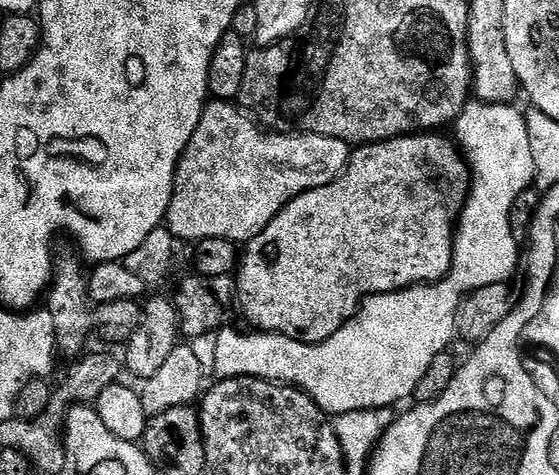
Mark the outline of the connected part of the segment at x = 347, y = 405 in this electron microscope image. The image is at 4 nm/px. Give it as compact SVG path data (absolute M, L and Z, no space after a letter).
M470 100L464 106L463 111L454 123L455 141L459 149L463 152L465 159L469 165L470 171L470 185L469 195L467 201L464 203L464 209L461 210L459 219L457 221L456 229L453 237L452 246L452 262L451 270L445 281L437 284L426 284L424 286L408 287L406 290L398 290L394 293L373 294L364 299L360 304L360 309L356 311L354 317L349 320L342 328L338 328L338 332L334 332L334 336L330 336L330 340L325 342L317 342L309 344L306 342L299 342L293 338L287 338L281 334L269 334L267 332L248 332L252 334L239 334L236 330L228 330L224 328L215 335L216 343L212 346L212 366L216 369L215 377L221 378L261 378L267 382L278 382L285 386L297 386L299 390L304 391L309 397L313 399L324 411L325 415L335 416L337 414L345 414L346 412L358 412L359 410L382 410L385 408L395 407L395 402L400 402L403 398L412 398L415 395L416 387L420 385L422 376L426 376L426 372L431 367L432 363L437 361L438 356L443 355L450 342L456 338L456 322L457 311L460 310L460 305L465 296L476 291L480 287L489 287L490 284L509 283L518 266L518 258L521 252L518 252L518 242L512 230L512 210L518 198L535 183L536 169L534 168L533 152L530 149L530 136L526 129L526 122L524 114L516 110L516 106L509 105L490 105L488 102L478 102Z

